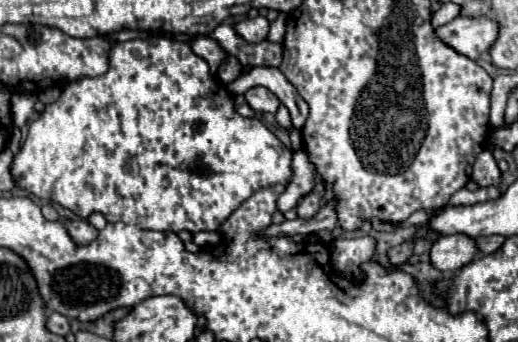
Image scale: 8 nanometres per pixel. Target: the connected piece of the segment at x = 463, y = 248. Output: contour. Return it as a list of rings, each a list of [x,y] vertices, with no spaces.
[[[465,234],[439,236],[429,250],[431,266],[443,272],[453,272],[463,268],[477,254],[479,250],[475,246],[475,240],[471,240]]]

